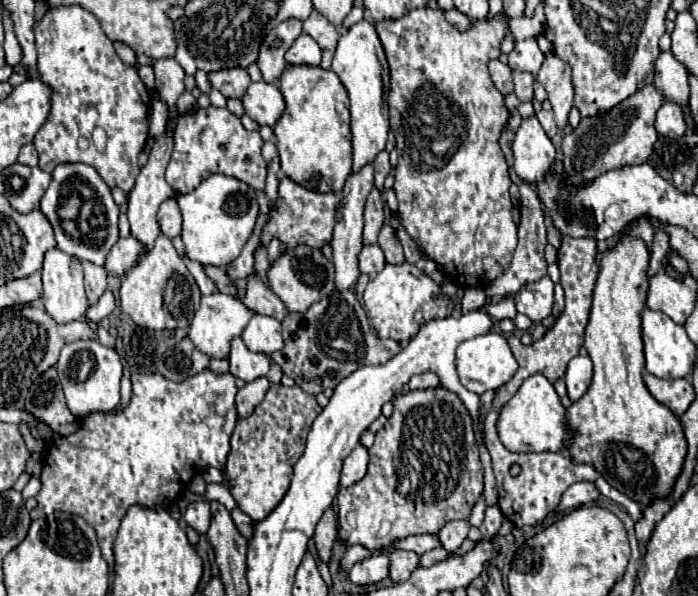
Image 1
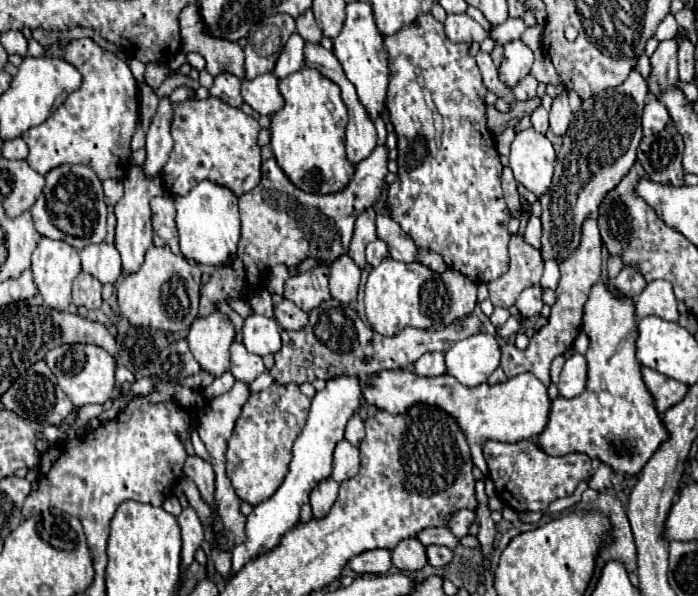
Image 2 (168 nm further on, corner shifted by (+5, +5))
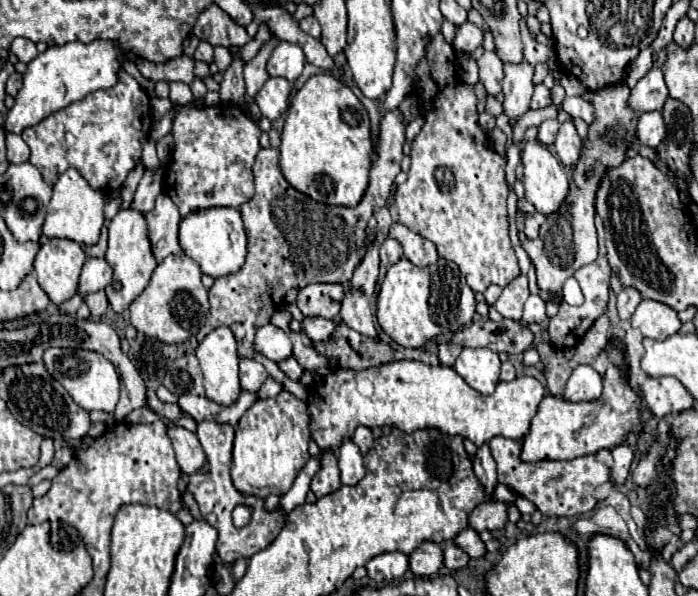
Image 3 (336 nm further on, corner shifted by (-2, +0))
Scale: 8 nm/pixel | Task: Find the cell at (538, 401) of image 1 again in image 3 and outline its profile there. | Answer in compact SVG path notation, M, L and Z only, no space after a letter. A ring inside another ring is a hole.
M398 360L398 362L382 364L376 368L366 368L360 372L350 370L350 368L338 368L338 370L332 370L328 376L324 376L322 382L316 382L308 388L310 432L312 432L312 440L318 444L320 450L328 450L328 448L338 450L344 440L352 438L358 426L366 426L366 428L396 426L402 432L438 428L440 432L446 432L452 436L458 434L462 438L472 440L476 446L482 446L494 436L504 436L512 440L524 438L524 434L528 434L530 420L534 418L542 398L544 398L544 386L532 376L522 376L512 382L500 382L494 394L484 396L476 392L474 388L470 388L462 380L462 376L458 376L456 370L448 366L428 366L416 360Z

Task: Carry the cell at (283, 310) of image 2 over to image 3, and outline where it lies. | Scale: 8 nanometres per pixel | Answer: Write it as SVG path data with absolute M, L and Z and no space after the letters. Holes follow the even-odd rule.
M304 318L302 322L302 330L308 338L312 338L314 342L326 342L330 340L330 336L336 330L336 322L334 320L326 320L326 318Z

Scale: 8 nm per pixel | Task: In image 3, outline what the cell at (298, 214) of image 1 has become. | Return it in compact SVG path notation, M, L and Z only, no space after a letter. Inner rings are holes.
M396 108L384 114L382 118L382 128L380 128L380 144L378 144L378 154L374 158L372 170L370 170L370 184L368 190L364 194L364 198L360 200L360 204L356 208L344 208L344 206L326 206L320 204L312 198L308 198L306 194L300 194L298 190L294 190L282 176L278 160L280 154L276 148L260 148L260 152L256 154L252 172L254 172L254 180L256 180L256 194L250 202L246 202L244 206L240 206L240 214L242 214L242 222L244 222L244 230L248 236L248 258L246 264L242 266L240 272L230 274L230 276L222 276L216 278L214 286L210 288L210 314L208 320L204 324L204 328L200 330L200 334L196 336L198 342L212 332L218 326L228 326L234 332L236 338L236 346L238 346L238 356L240 358L254 358L256 350L254 350L254 334L260 326L270 322L270 316L274 314L274 310L284 302L288 290L292 288L304 288L308 284L314 282L324 282L324 284L346 284L352 278L354 268L360 264L362 260L362 252L368 250L368 242L374 242L372 238L378 232L376 226L376 212L380 206L386 206L390 192L392 192L392 184L396 174L400 172L400 162L402 162L402 146L406 140L406 122L404 122L404 114Z

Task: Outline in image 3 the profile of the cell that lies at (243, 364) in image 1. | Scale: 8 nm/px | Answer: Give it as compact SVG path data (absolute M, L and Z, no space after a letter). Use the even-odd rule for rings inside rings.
M254 358L240 360L240 384L244 392L258 392L266 380L268 380L268 372L258 360Z

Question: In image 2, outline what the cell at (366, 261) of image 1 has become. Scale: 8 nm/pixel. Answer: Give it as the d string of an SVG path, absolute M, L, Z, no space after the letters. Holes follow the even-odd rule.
M377 239L377 241L373 241L373 243L367 245L365 253L367 253L367 263L369 263L371 267L377 267L377 265L387 257L387 245Z

